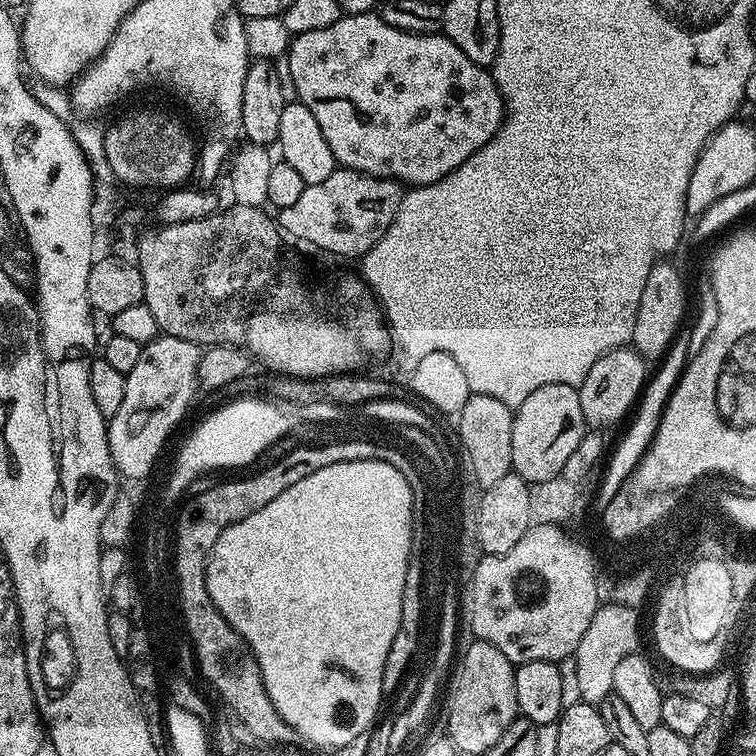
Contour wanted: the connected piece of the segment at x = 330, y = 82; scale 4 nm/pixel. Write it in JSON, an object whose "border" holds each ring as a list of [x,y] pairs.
{"border":[[[375,11],[366,14],[354,14],[353,16],[341,15],[334,26],[326,26],[326,30],[310,30],[301,36],[292,36],[291,43],[288,45],[287,56],[290,62],[291,77],[294,78],[294,85],[297,91],[297,101],[305,104],[314,114],[314,119],[318,122],[318,127],[322,129],[322,134],[326,138],[326,146],[330,146],[330,154],[334,154],[337,165],[341,168],[358,170],[362,174],[380,176],[384,180],[398,180],[404,186],[419,186],[422,184],[433,184],[450,170],[462,166],[470,154],[474,154],[494,134],[499,130],[500,124],[504,121],[504,100],[500,96],[500,91],[496,85],[491,71],[485,65],[470,62],[454,42],[450,42],[448,37],[443,34],[433,34],[431,36],[419,36],[406,30],[398,30],[390,26]]]}

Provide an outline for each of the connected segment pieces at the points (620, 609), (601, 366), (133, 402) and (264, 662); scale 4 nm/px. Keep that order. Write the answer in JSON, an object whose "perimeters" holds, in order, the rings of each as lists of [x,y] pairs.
{"perimeters":[[[[605,604],[597,607],[582,642],[578,642],[574,653],[576,667],[576,691],[585,704],[600,705],[608,695],[613,693],[614,670],[622,658],[637,651],[636,643],[640,640],[640,620],[636,617],[636,608],[626,608],[618,604]]],[[[631,346],[610,350],[602,354],[602,358],[594,362],[594,366],[590,366],[590,374],[586,374],[586,378],[578,386],[584,423],[589,429],[608,430],[611,424],[618,423],[624,415],[627,417],[633,411],[646,384],[644,367],[644,357]]],[[[160,334],[155,340],[144,345],[142,358],[138,358],[134,370],[126,373],[126,399],[118,409],[118,414],[114,414],[107,421],[110,458],[123,479],[125,476],[128,480],[147,481],[158,468],[156,459],[159,458],[164,443],[171,438],[172,431],[179,426],[180,419],[188,412],[188,407],[191,404],[193,407],[197,399],[201,355],[201,345],[186,342],[186,338]]],[[[359,460],[322,466],[322,470],[314,470],[314,474],[302,478],[302,482],[294,482],[290,490],[282,490],[282,494],[278,494],[274,502],[266,502],[262,510],[254,510],[254,514],[242,518],[242,522],[226,526],[218,542],[214,542],[214,550],[208,555],[206,590],[214,606],[218,606],[222,618],[226,618],[226,622],[230,622],[232,629],[244,639],[248,651],[258,662],[266,694],[270,694],[270,702],[274,702],[274,710],[278,710],[281,721],[288,728],[296,730],[304,742],[317,749],[335,750],[358,738],[358,734],[368,732],[380,708],[380,699],[385,699],[382,678],[386,654],[390,654],[390,642],[394,642],[394,634],[398,634],[402,618],[402,594],[411,554],[411,536],[412,496],[406,478],[402,478],[397,468],[381,460]]]]}

